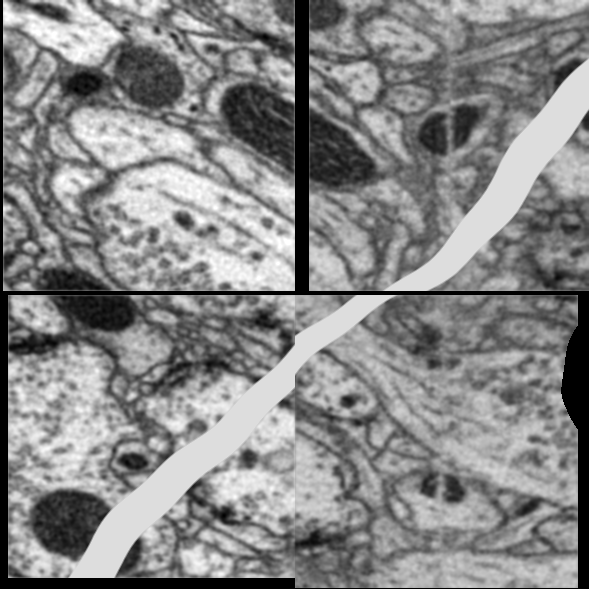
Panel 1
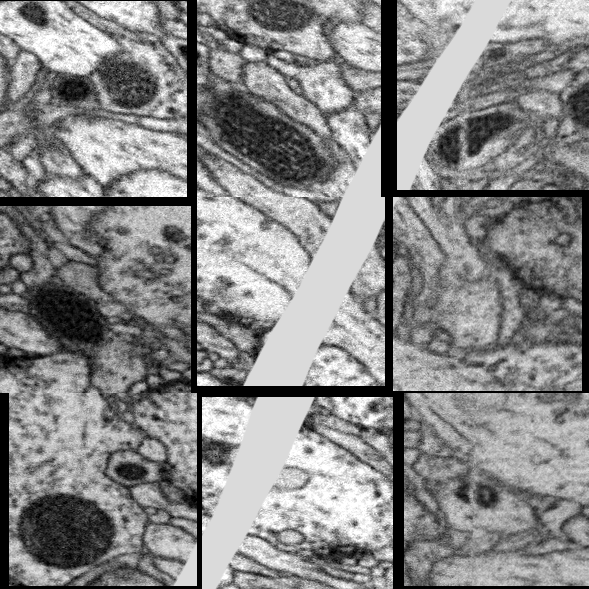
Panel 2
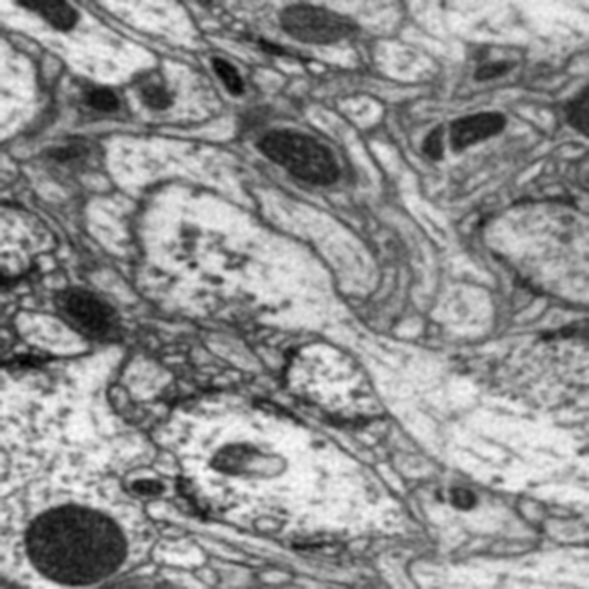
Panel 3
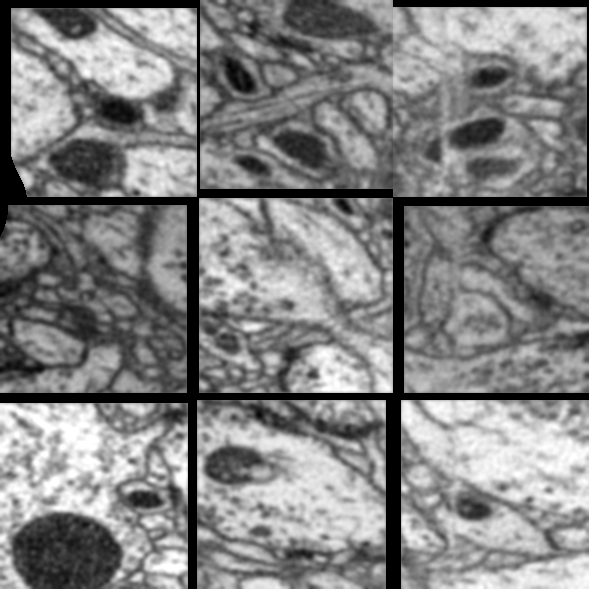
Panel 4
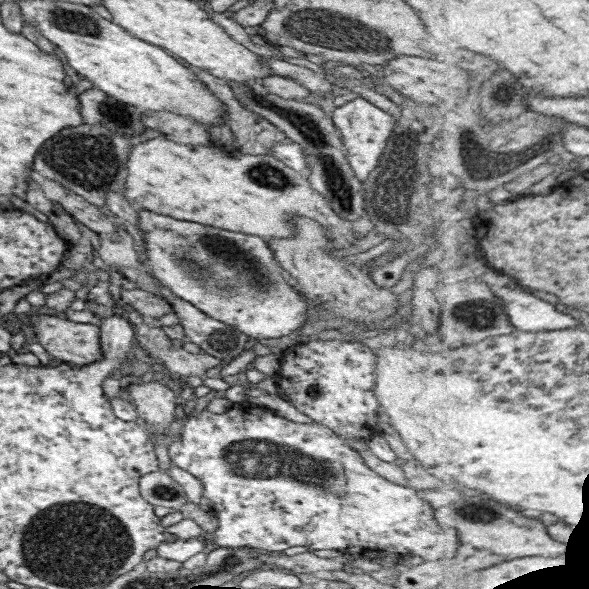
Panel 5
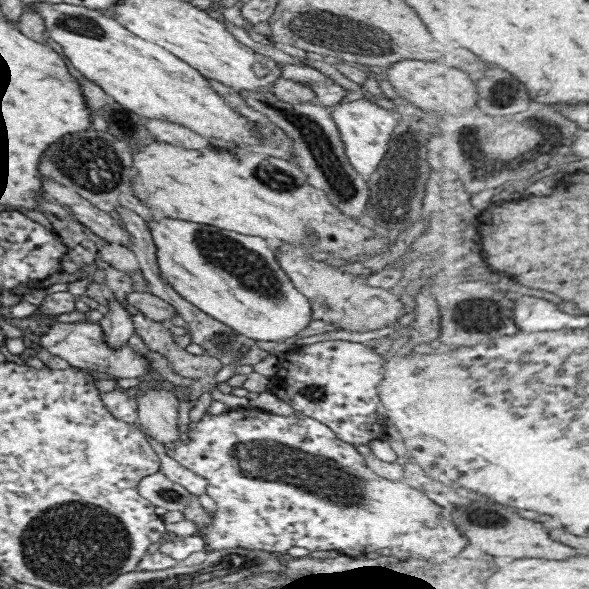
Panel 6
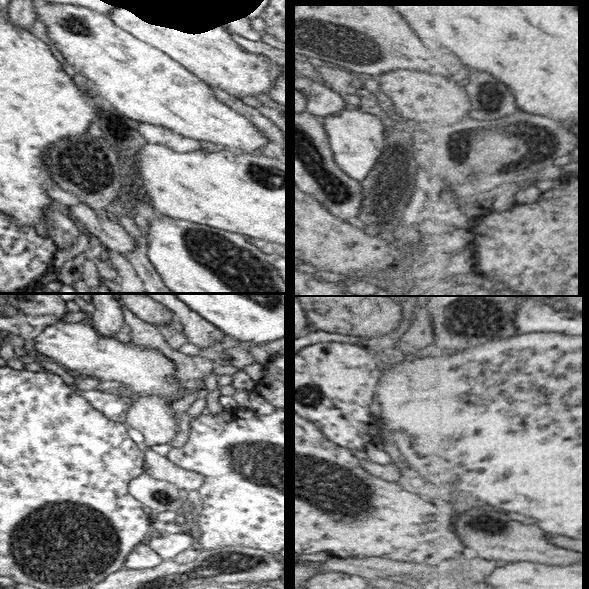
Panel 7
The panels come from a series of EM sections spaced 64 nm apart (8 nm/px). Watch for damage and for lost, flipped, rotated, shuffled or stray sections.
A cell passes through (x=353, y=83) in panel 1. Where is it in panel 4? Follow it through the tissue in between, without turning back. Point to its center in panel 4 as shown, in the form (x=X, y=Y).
(x=368, y=109)

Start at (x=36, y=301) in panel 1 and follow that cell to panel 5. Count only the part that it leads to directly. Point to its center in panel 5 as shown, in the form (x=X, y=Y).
(x=76, y=343)

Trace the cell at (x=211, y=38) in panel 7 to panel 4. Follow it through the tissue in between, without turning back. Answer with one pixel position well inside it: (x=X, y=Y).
(x=156, y=17)

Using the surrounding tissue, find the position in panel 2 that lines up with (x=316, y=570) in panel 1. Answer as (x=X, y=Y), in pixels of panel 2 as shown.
(x=344, y=579)

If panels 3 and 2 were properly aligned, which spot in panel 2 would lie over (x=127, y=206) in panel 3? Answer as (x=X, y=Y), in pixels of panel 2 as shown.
(x=111, y=210)

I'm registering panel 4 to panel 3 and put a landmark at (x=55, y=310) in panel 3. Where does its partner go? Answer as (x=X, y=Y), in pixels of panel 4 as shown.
(x=46, y=318)

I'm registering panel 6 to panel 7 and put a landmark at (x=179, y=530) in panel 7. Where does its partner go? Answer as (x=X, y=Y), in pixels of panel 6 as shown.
(x=190, y=531)

